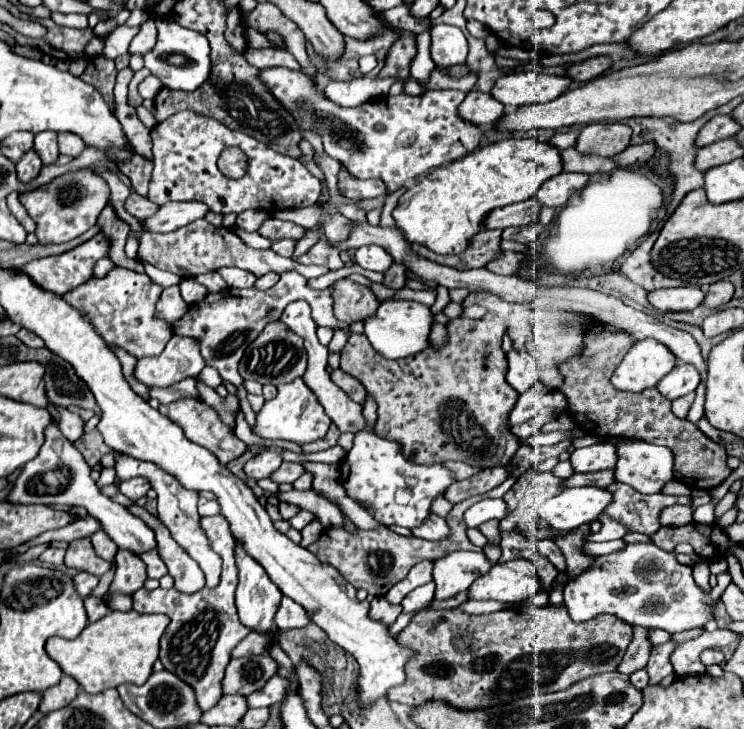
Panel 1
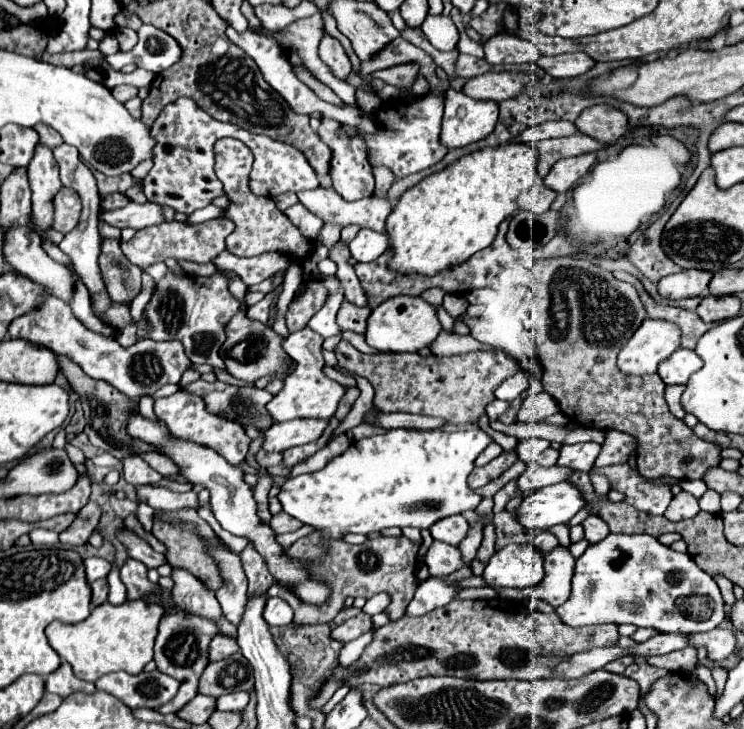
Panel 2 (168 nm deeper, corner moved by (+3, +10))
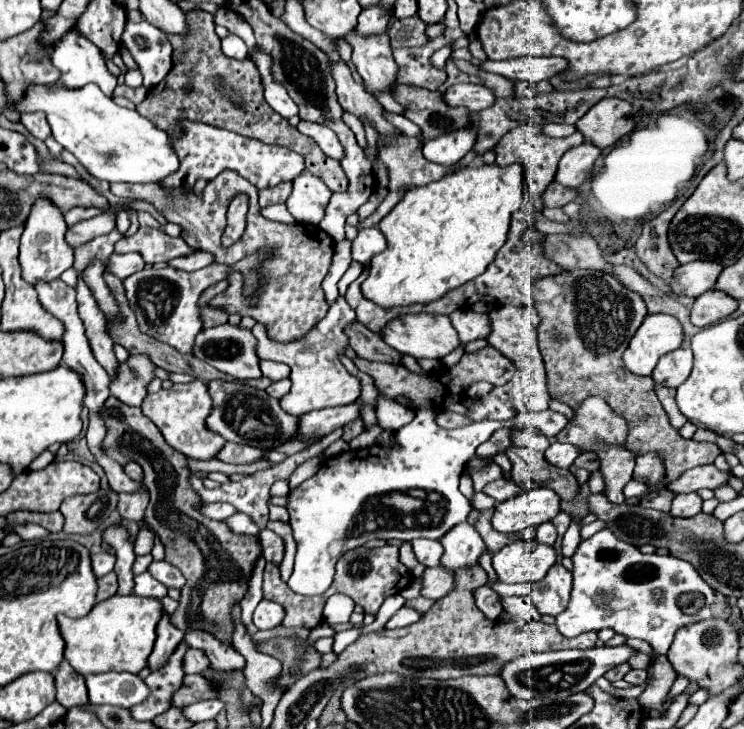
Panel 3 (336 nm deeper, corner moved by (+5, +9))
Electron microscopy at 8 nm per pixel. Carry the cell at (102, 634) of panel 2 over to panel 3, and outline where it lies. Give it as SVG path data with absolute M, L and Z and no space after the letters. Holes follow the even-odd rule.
M116 594L110 600L96 604L94 610L80 620L58 616L58 628L66 642L64 658L82 676L102 674L110 670L138 674L148 666L148 656L156 640L156 622L160 620L160 614L162 606L152 598Z

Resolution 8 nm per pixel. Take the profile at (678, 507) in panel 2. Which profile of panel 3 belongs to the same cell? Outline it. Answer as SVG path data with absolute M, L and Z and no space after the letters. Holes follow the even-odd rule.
M676 494L672 500L672 516L682 516L682 518L690 518L696 516L702 510L702 498L698 494Z

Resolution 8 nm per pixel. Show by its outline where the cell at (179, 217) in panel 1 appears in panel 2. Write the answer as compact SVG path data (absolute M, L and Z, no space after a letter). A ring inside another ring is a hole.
M128 203L122 209L112 209L106 213L100 213L100 219L112 227L124 229L124 227L132 227L132 229L144 229L148 225L158 225L164 221L162 217L162 207L156 203Z

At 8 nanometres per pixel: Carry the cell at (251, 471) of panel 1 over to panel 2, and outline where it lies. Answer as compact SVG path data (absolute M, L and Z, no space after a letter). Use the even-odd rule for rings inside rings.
M294 419L294 421L274 423L264 433L262 447L266 451L282 453L290 447L316 441L326 427L328 427L328 421L322 421L322 419Z

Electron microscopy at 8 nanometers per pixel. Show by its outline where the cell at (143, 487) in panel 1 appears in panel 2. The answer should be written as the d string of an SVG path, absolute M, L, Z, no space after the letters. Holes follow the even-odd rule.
M132 455L124 459L124 479L132 485L148 485L162 481L164 477L158 471L154 471L142 457Z

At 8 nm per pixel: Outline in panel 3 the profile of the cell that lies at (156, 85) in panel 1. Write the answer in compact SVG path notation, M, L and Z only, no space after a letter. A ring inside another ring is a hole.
M76 26L54 44L52 62L62 72L60 82L64 82L64 86L80 88L94 82L108 96L112 96L116 88L116 76L106 68L100 50L88 42Z

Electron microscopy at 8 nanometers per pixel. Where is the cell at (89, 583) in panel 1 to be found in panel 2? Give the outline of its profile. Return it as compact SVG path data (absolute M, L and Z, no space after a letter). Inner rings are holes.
M88 557L88 559L84 559L84 565L86 565L86 577L90 583L94 583L100 577L106 577L112 567L110 561L106 561L102 557Z

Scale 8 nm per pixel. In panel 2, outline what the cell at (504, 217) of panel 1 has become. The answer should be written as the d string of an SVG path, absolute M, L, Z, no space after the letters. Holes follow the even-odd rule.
M540 185L540 187L534 187L530 193L522 193L518 197L518 205L520 209L532 211L532 213L544 213L550 209L554 199L556 199L556 193L550 187Z

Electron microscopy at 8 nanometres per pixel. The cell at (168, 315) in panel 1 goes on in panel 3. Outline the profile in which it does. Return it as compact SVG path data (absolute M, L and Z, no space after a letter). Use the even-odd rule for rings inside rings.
M132 252L132 254L112 254L110 256L110 260L108 260L108 264L106 264L106 268L112 272L112 274L116 274L118 278L128 278L128 276L132 276L134 272L140 272L142 268L144 268L146 264L144 264L143 258L140 258L140 254L136 254L136 252Z

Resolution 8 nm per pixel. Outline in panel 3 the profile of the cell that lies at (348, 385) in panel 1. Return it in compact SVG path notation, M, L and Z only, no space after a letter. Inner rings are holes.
M356 418L356 420L352 420L352 422L348 422L348 424L344 426L342 438L344 438L346 442L350 442L350 440L352 440L354 436L358 436L362 430L364 430L364 422L362 422L362 418Z

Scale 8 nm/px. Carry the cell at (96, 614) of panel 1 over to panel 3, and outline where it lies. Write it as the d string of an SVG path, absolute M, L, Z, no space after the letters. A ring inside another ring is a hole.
M110 572L104 578L98 578L98 594L96 594L96 602L102 602L106 598L112 598L116 594L116 574Z

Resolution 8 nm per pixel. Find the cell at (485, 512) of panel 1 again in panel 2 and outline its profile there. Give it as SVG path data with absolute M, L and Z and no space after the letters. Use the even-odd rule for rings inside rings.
M480 427L456 431L394 429L354 443L356 445L350 445L324 469L288 479L278 495L284 511L300 519L304 525L320 531L324 541L340 541L346 533L380 533L386 527L430 529L434 521L458 515L466 509L476 509L480 503L480 495L474 493L466 483L466 477L470 475L476 457L486 449L486 445L492 443L490 435Z

